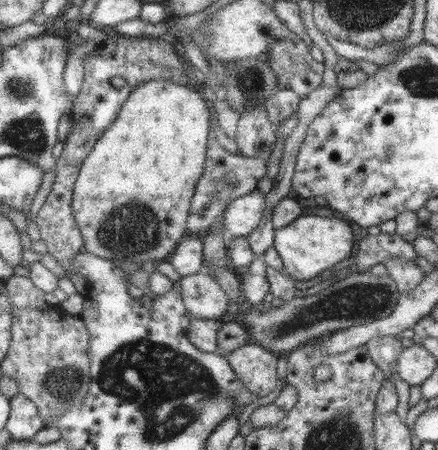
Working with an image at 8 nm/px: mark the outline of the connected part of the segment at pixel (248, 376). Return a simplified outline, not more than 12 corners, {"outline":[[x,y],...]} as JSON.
{"outline":[[245,344],[225,356],[237,378],[260,397],[276,388],[278,357]]}

